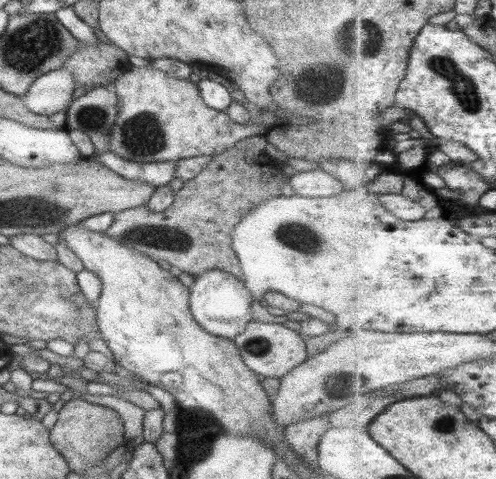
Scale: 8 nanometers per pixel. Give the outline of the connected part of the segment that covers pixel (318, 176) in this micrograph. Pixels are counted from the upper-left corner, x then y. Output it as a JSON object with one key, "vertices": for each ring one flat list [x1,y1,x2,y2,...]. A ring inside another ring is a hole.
{"vertices":[[319,169,297,172,291,176,289,186,294,195,309,198,333,197,344,190,336,178]]}

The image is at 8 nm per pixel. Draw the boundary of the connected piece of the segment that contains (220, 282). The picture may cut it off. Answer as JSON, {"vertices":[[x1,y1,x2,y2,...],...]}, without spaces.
{"vertices":[[206,270,203,274,193,276,193,284,189,291,188,305,193,320,197,325,215,337,233,341,245,330,251,320,252,294,238,278,222,270]]}

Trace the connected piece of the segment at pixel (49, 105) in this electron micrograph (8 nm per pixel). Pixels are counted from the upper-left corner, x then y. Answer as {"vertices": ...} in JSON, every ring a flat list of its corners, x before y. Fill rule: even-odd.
{"vertices":[[59,68,37,76,21,98,28,112,49,117,70,104,75,88,73,74]]}

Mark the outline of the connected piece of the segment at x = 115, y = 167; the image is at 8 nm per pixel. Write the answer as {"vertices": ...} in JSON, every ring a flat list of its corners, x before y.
{"vertices":[[112,152,96,153,96,160,110,171,133,183,144,183,151,187,161,187,173,180,176,169,175,161,146,162,139,164,123,160]]}

